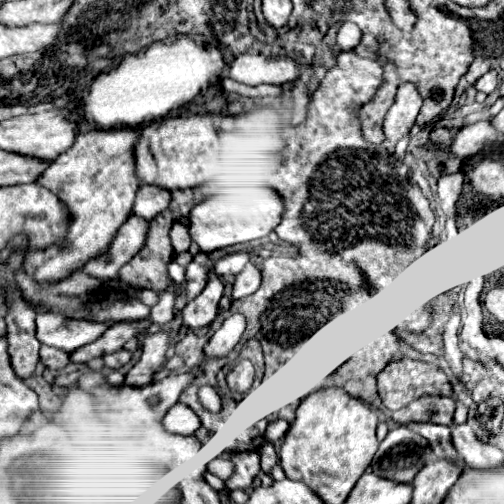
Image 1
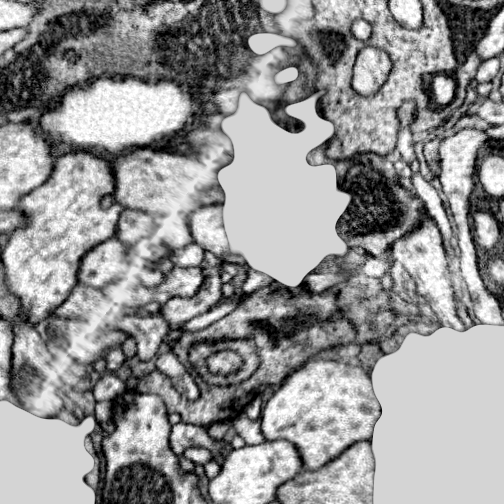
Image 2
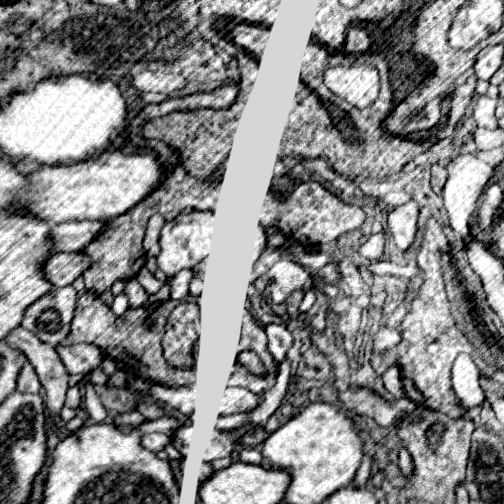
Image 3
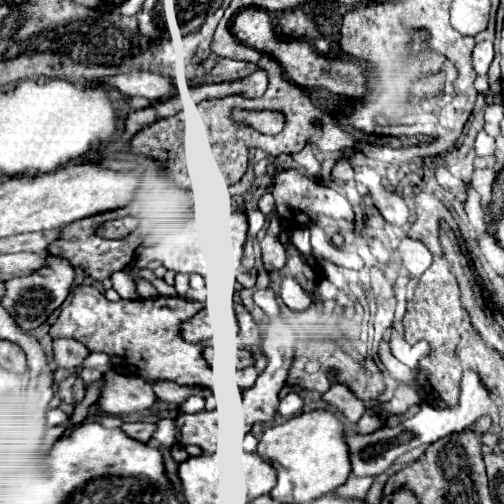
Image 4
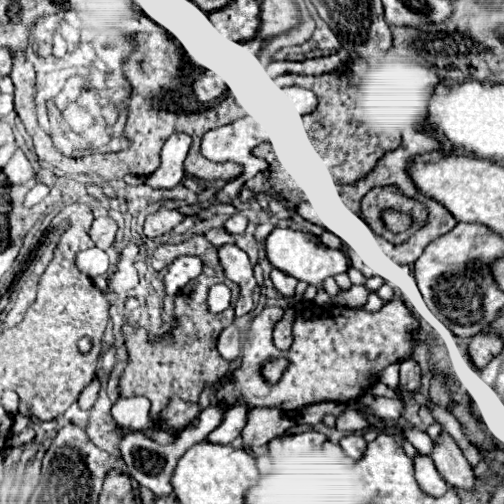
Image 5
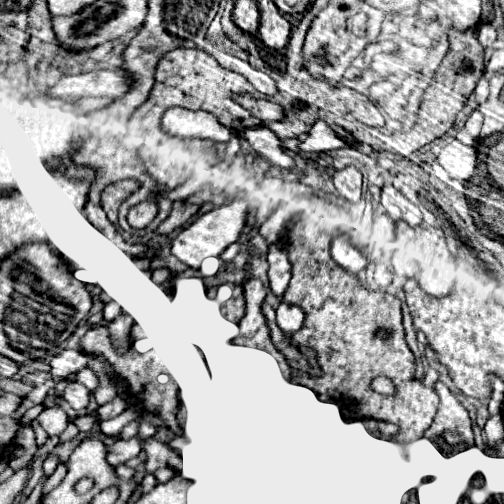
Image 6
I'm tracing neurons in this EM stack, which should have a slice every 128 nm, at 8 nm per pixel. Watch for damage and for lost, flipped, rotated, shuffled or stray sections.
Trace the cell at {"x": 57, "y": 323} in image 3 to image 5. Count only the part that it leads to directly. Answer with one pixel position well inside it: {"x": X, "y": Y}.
{"x": 453, "y": 276}

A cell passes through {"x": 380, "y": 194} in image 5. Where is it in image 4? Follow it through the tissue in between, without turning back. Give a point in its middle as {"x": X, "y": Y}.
{"x": 115, "y": 229}

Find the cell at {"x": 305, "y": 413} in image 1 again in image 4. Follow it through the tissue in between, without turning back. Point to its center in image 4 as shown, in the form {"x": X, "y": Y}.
{"x": 308, "y": 452}

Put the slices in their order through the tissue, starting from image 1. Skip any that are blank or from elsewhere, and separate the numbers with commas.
1, 2, 3, 4, 5, 6

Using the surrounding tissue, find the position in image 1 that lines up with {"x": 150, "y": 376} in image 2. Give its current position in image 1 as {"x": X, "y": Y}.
{"x": 156, "y": 377}

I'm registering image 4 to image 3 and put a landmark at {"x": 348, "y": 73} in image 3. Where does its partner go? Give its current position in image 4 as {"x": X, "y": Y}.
{"x": 344, "y": 65}

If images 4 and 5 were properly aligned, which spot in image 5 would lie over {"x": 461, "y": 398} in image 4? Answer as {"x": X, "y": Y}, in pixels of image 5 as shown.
{"x": 57, "y": 393}

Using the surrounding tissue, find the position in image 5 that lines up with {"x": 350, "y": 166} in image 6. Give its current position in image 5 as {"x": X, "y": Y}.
{"x": 151, "y": 200}

